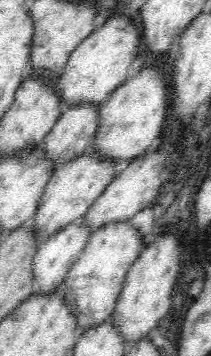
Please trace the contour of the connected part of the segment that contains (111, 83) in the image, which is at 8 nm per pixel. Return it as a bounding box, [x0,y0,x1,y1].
[55,16,140,112]

